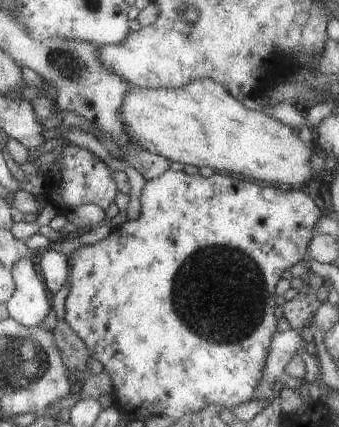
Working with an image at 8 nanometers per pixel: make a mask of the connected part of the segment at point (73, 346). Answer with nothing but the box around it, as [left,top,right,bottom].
[52,319,90,380]

